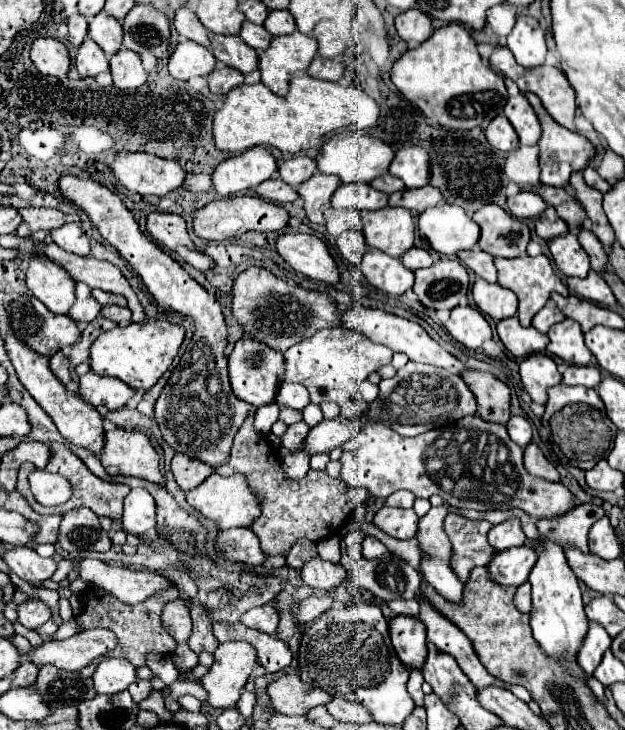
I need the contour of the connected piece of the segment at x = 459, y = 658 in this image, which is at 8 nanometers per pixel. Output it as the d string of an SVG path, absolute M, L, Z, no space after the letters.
M420 598L418 600L420 602L420 620L426 624L426 630L428 630L428 640L432 640L442 652L448 652L448 654L452 654L454 658L456 658L456 662L458 662L458 666L460 666L460 670L470 678L470 682L478 688L478 690L482 690L482 688L486 688L486 686L500 686L500 688L506 688L506 690L510 690L514 696L518 696L520 700L524 700L524 702L528 702L530 700L530 694L522 688L522 686L512 686L512 684L506 684L504 680L500 680L500 678L496 678L496 676L492 676L492 674L488 674L488 670L480 664L480 660L478 660L478 656L476 656L476 652L474 652L474 648L472 648L472 642L464 636L464 632L456 626L456 624L452 624L450 620L444 620L446 616L442 616L428 600L424 600L424 598Z

